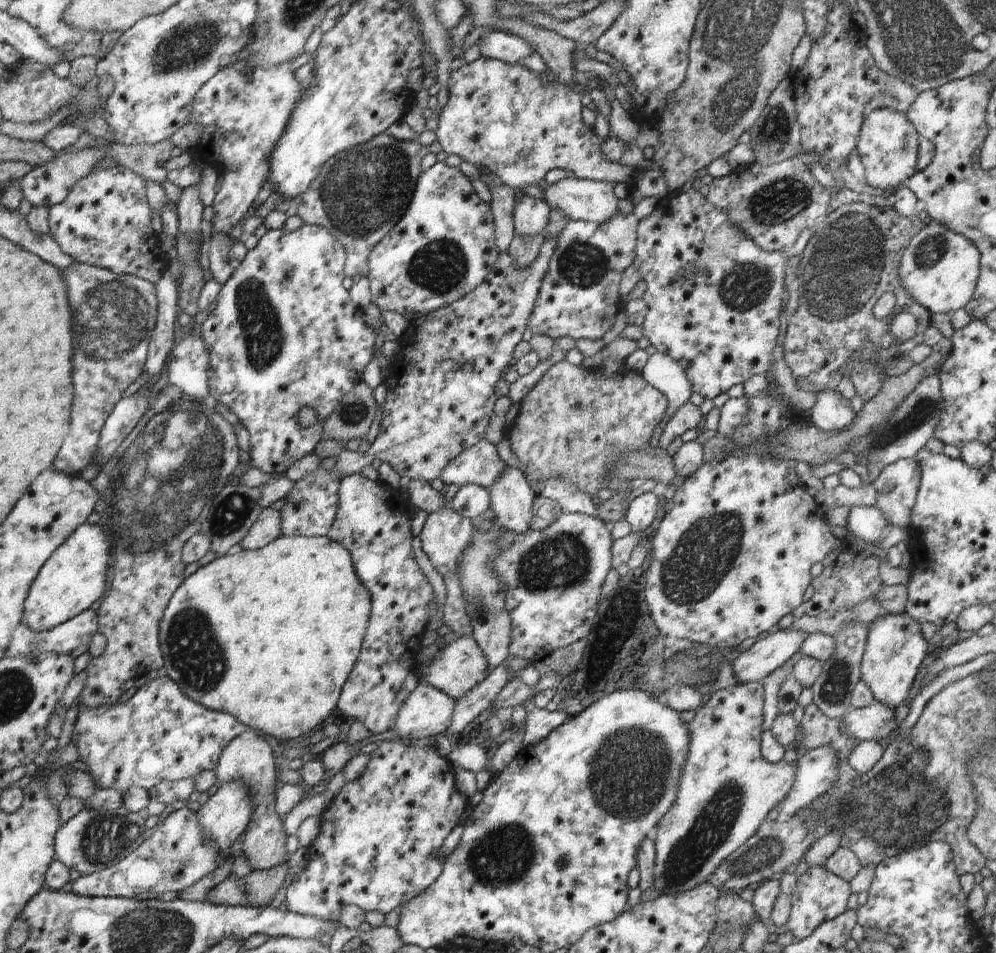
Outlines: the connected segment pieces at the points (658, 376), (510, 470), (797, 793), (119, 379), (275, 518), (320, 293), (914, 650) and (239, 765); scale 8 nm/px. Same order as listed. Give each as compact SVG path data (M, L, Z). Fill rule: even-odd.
M654 353L649 356L643 368L643 377L650 386L666 396L668 401L665 420L669 419L680 406L692 396L692 384L683 368L670 356Z
M507 466L502 476L489 488L490 512L502 529L526 534L530 532L533 500L536 494L521 469Z
M820 746L814 750L801 752L796 762L796 780L790 792L786 794L786 798L778 804L781 819L791 819L801 809L808 808L813 800L828 792L828 789L832 788L832 784L840 776L840 770L838 770L840 758L830 746Z
M74 261L66 270L60 270L66 288L68 290L68 302L72 310L72 384L73 399L70 411L70 428L66 433L62 446L53 460L53 468L62 471L62 474L70 476L80 475L92 465L94 454L98 450L98 440L106 419L114 406L126 392L126 388L142 378L146 356L148 356L148 344L158 316L158 303L155 284L150 281L136 278L135 276L114 274L106 270L86 263Z
M270 507L261 509L256 522L248 530L248 534L240 540L241 548L253 551L274 542L282 535L280 524L282 524L280 511L272 510Z
M302 225L298 230L294 232L286 232L282 229L268 229L255 244L252 249L246 253L244 260L238 265L238 268L234 270L234 274L221 286L220 294L216 299L216 308L212 312L209 312L208 317L200 328L200 336L204 340L204 344L208 347L208 386L210 389L210 401L221 402L223 406L226 406L236 418L238 418L241 425L243 425L249 432L250 448L248 453L251 460L251 466L258 468L262 472L268 472L270 474L284 476L290 466L294 466L294 462L298 462L300 458L308 456L314 452L314 448L320 439L324 437L322 420L326 420L336 404L360 382L363 380L362 376L368 362L372 360L374 356L374 342L376 342L376 336L378 331L374 328L368 328L364 324L364 313L359 309L350 298L349 290L344 288L342 281L346 277L345 273L345 248L326 230L320 225ZM302 406L310 406L318 412L318 418L320 422L314 426L308 428L302 428L296 420L298 412Z
M886 612L868 624L866 648L861 662L861 680L872 690L878 703L896 709L906 702L927 650L928 641L920 633L920 623L905 613Z
M247 728L240 736L236 736L226 748L222 750L218 764L214 770L216 786L228 784L232 780L240 780L252 794L252 808L250 822L243 831L243 855L246 857L253 871L270 870L287 862L286 851L287 834L284 830L284 820L276 812L275 788L279 783L276 771L276 754L272 752L270 744L260 736L260 732Z

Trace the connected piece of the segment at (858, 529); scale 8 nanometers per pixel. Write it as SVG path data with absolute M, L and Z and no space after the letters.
M851 506L846 520L848 531L875 546L888 533L888 522L877 507Z

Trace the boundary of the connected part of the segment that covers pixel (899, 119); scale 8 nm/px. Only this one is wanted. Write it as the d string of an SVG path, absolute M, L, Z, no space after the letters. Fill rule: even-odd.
M878 108L864 119L861 134L857 140L858 154L864 165L868 190L892 193L904 180L917 173L919 134L906 118L905 113L892 108Z

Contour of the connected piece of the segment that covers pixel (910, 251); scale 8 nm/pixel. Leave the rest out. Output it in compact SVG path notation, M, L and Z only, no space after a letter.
M932 221L912 237L902 254L898 276L902 288L920 306L933 313L953 314L972 300L979 278L980 251L961 233Z

